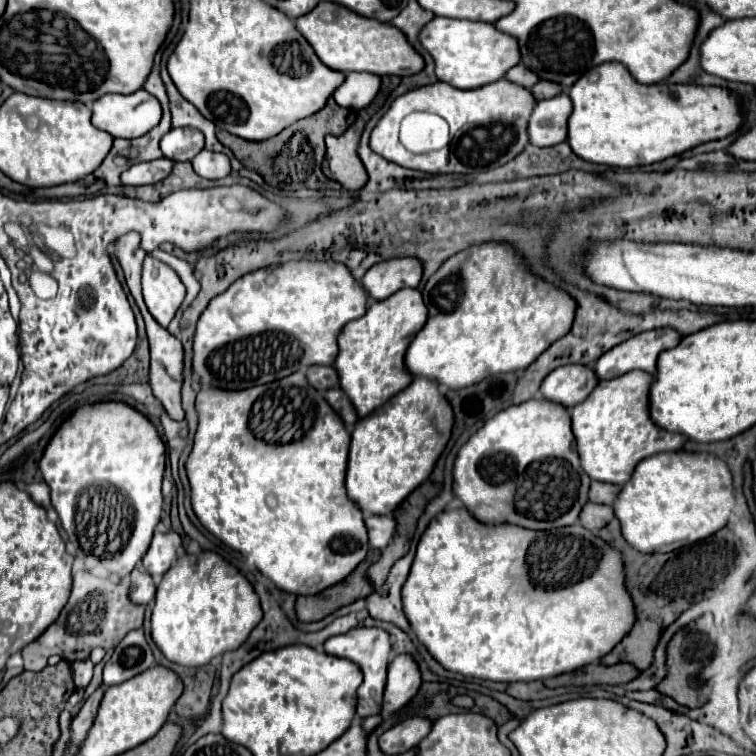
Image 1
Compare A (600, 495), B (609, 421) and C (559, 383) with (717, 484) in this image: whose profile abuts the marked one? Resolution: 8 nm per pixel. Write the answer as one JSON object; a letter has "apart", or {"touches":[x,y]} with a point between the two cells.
{"A":{"touches":[617,496]},"B":{"touches":[646,458]},"C":"apart"}

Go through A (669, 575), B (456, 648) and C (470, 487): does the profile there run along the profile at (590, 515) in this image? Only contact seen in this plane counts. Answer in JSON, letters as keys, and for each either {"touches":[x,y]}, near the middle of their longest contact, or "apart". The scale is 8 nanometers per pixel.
{"A":{"touches":[606,524]},"B":{"touches":[587,528]},"C":{"touches":[581,511]}}

